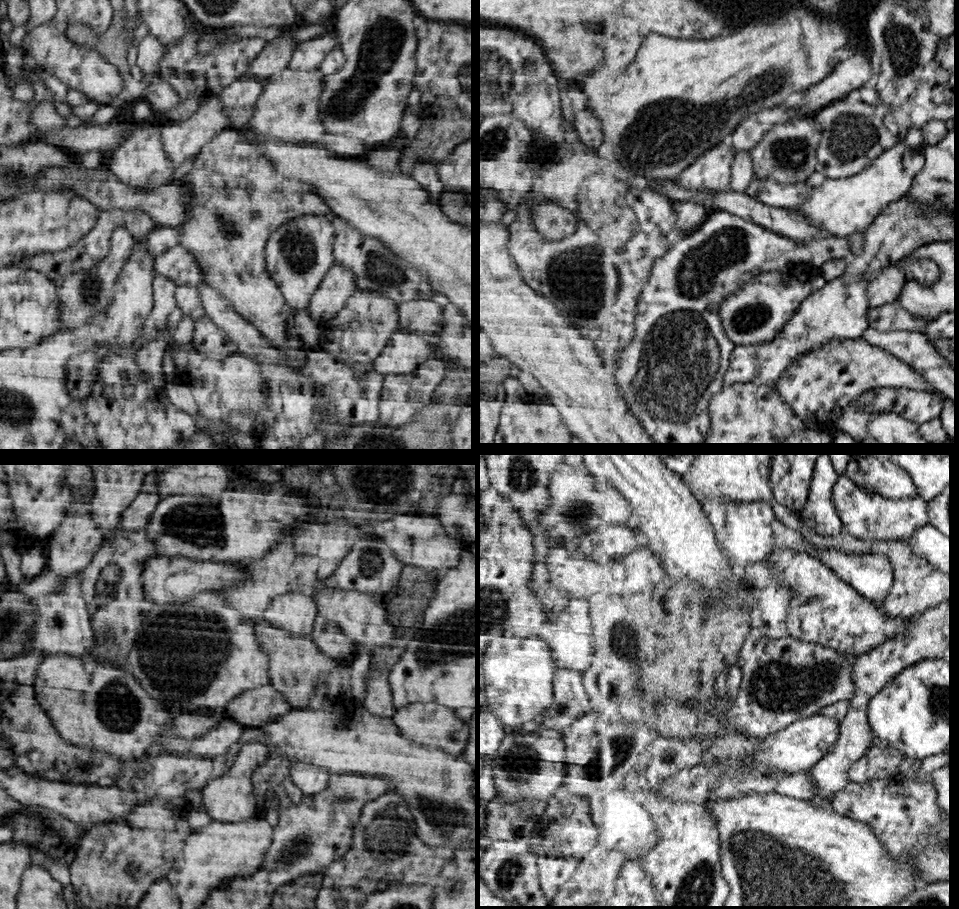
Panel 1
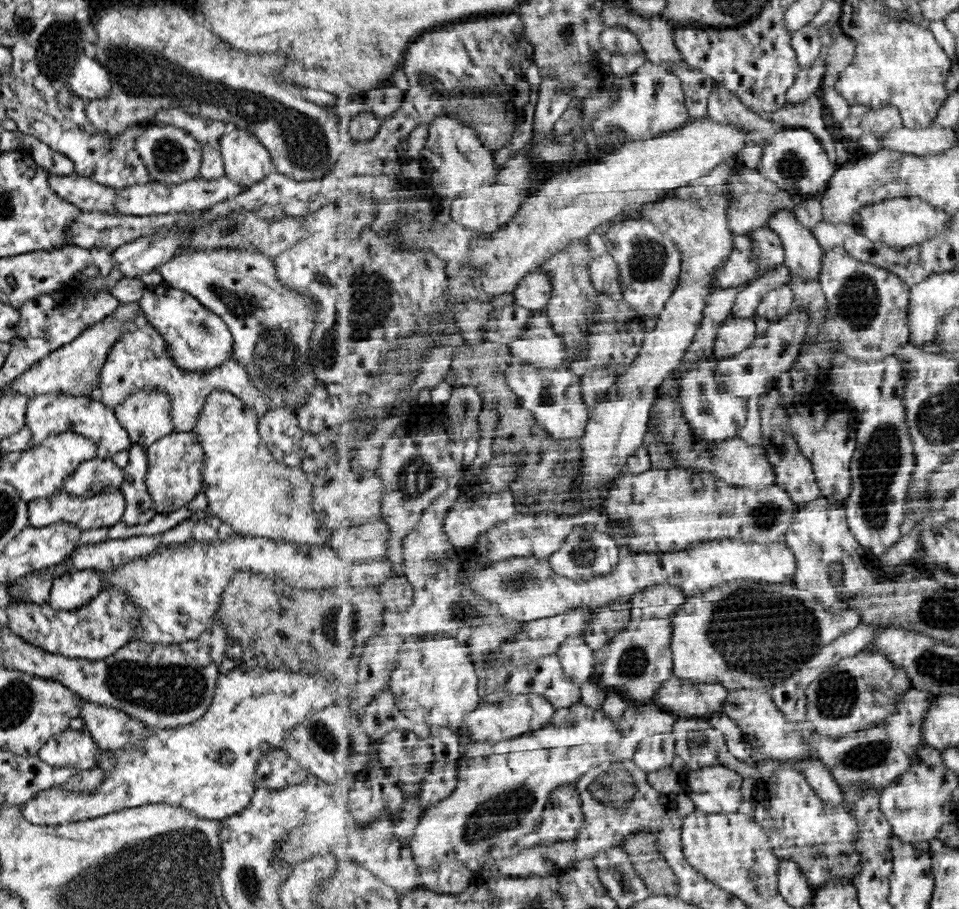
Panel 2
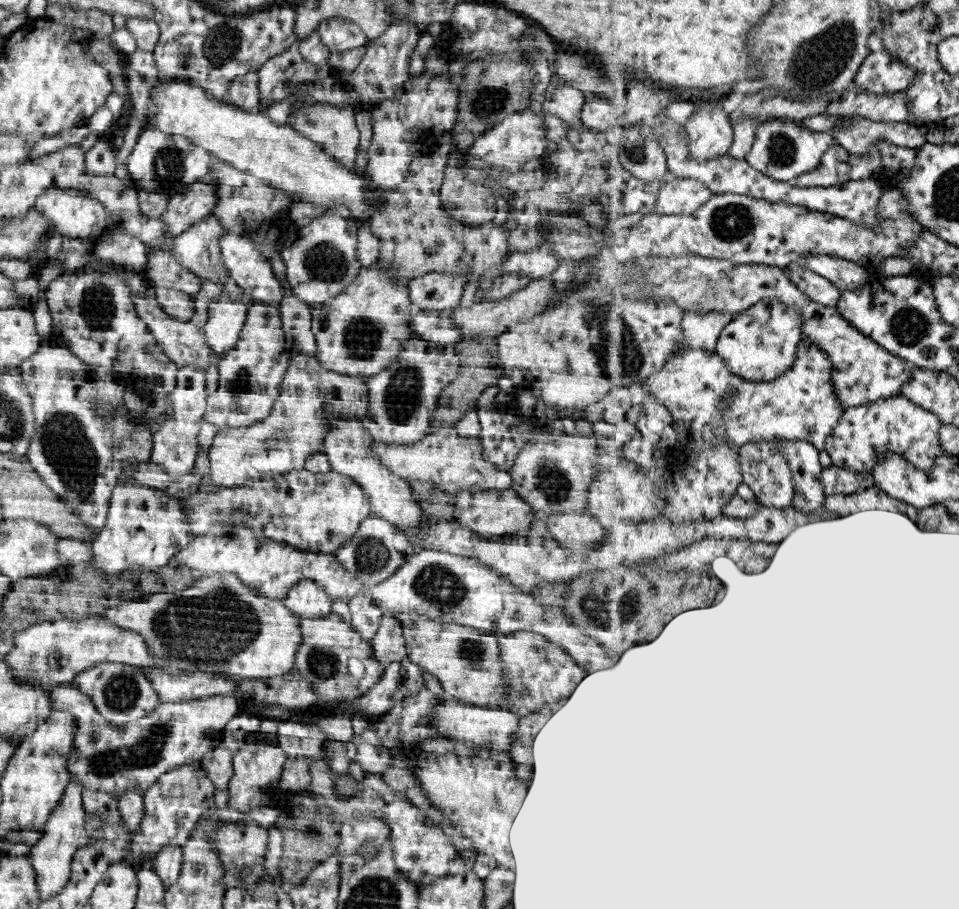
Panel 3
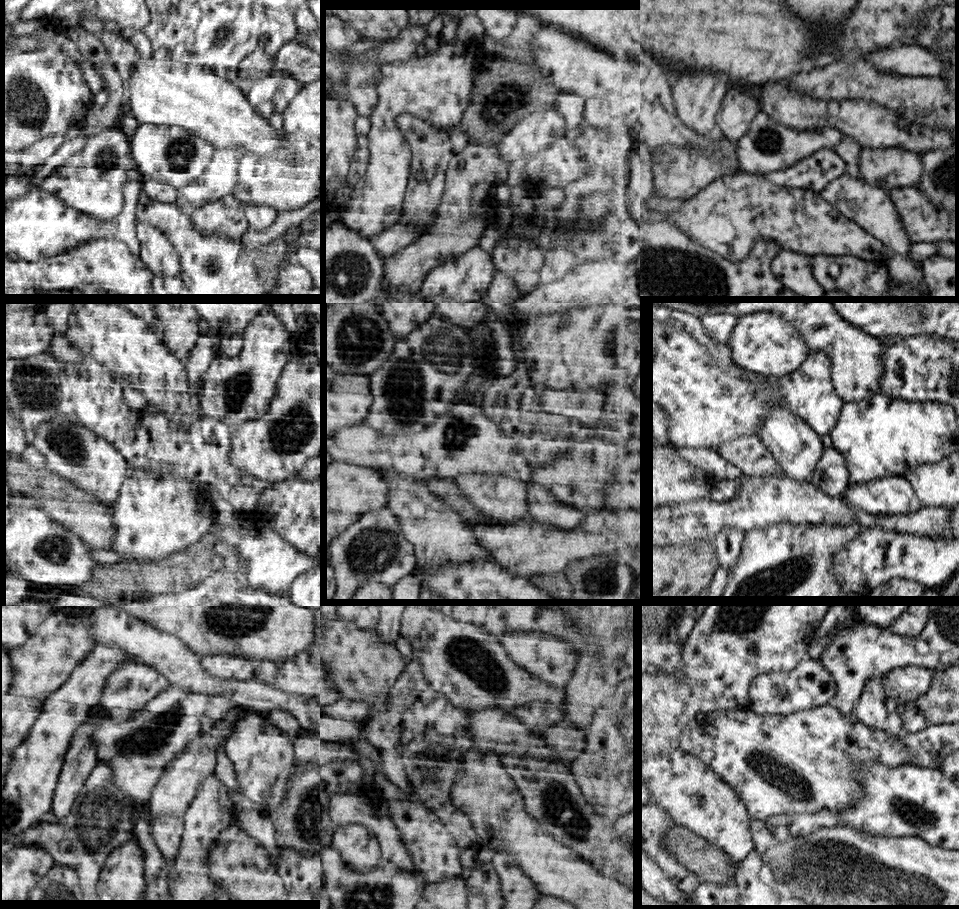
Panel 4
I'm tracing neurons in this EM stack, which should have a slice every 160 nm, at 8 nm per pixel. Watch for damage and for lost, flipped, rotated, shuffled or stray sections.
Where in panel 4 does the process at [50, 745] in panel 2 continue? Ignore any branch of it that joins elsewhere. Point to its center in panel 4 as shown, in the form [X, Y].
[874, 708]

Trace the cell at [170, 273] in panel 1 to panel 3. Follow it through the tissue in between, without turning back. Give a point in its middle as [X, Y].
[242, 264]

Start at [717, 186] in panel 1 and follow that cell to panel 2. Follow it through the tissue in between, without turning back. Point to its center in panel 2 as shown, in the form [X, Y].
[245, 161]

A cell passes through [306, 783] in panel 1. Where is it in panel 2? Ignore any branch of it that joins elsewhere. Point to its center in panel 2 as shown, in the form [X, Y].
[659, 751]

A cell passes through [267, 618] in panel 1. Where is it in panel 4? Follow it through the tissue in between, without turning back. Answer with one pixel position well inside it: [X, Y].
[312, 593]

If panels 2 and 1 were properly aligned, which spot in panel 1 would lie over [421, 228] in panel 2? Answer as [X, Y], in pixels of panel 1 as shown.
[531, 216]

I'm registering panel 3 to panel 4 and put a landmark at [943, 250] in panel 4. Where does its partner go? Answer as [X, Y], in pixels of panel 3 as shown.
[947, 258]

